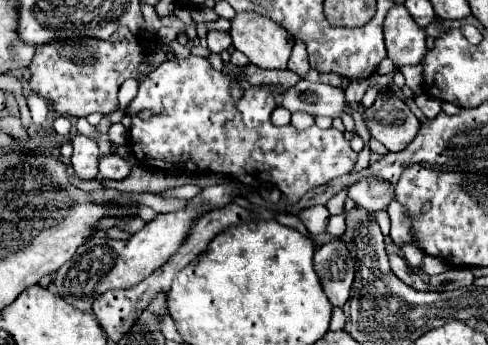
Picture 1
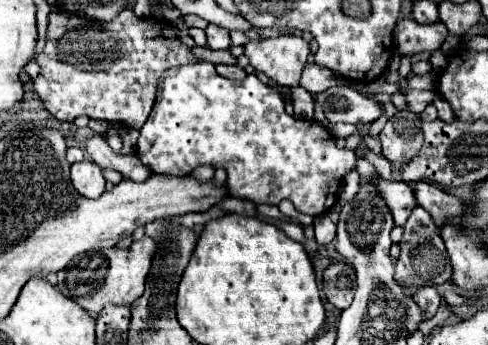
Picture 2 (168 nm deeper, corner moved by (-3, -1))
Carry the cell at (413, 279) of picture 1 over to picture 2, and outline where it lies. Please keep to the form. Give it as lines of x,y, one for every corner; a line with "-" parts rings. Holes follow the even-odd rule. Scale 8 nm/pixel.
418,287
412,295
412,299
416,299
416,303
420,303
420,307
424,307
424,313
428,315
428,319
436,313
436,309
440,307
440,295
436,291
436,287

